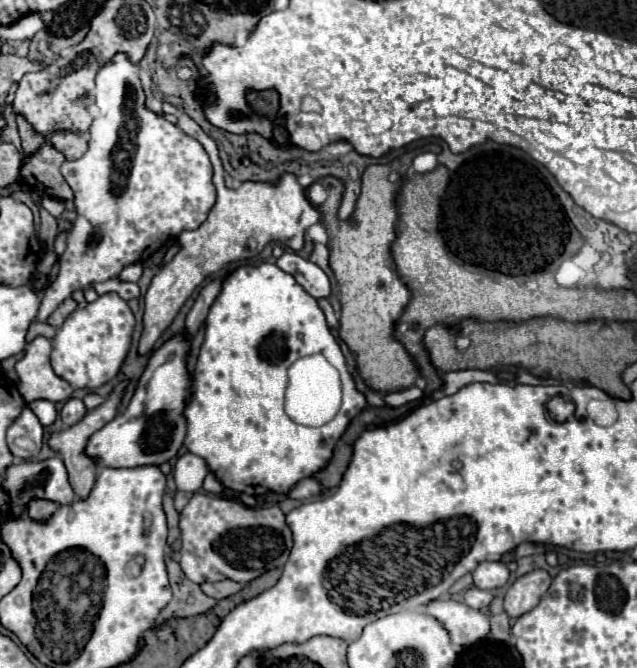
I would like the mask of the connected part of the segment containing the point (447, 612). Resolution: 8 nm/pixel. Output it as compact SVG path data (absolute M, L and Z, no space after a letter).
M436 599L424 607L424 613L434 615L438 621L444 623L444 627L450 631L454 645L470 647L490 635L488 615L470 609L460 601Z

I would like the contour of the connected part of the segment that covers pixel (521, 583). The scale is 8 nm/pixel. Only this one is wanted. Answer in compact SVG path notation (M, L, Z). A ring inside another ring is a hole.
M536 569L516 579L504 597L504 611L508 613L508 617L516 619L532 611L538 605L540 597L548 591L550 583L552 579L544 569Z

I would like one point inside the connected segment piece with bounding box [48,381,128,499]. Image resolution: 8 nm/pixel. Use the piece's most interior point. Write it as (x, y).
(70, 443)

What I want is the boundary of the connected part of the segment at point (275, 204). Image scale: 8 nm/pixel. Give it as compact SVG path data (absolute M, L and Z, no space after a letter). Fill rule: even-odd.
M286 173L278 183L246 181L238 189L218 185L218 199L208 219L198 229L180 233L178 241L182 249L152 277L152 283L144 297L144 331L138 343L138 355L152 351L158 337L170 327L186 299L206 277L218 273L228 263L256 257L270 241L284 243L292 251L298 251L304 245L304 229L314 223L320 223L320 213L306 199L304 187L296 181L294 175Z

